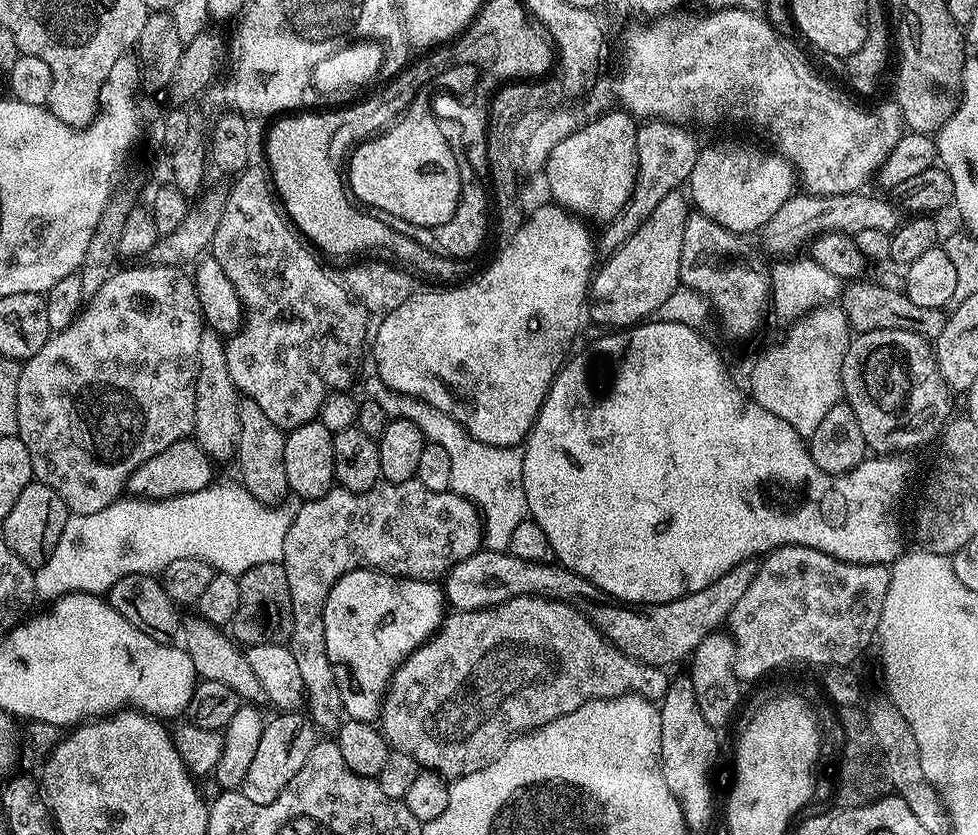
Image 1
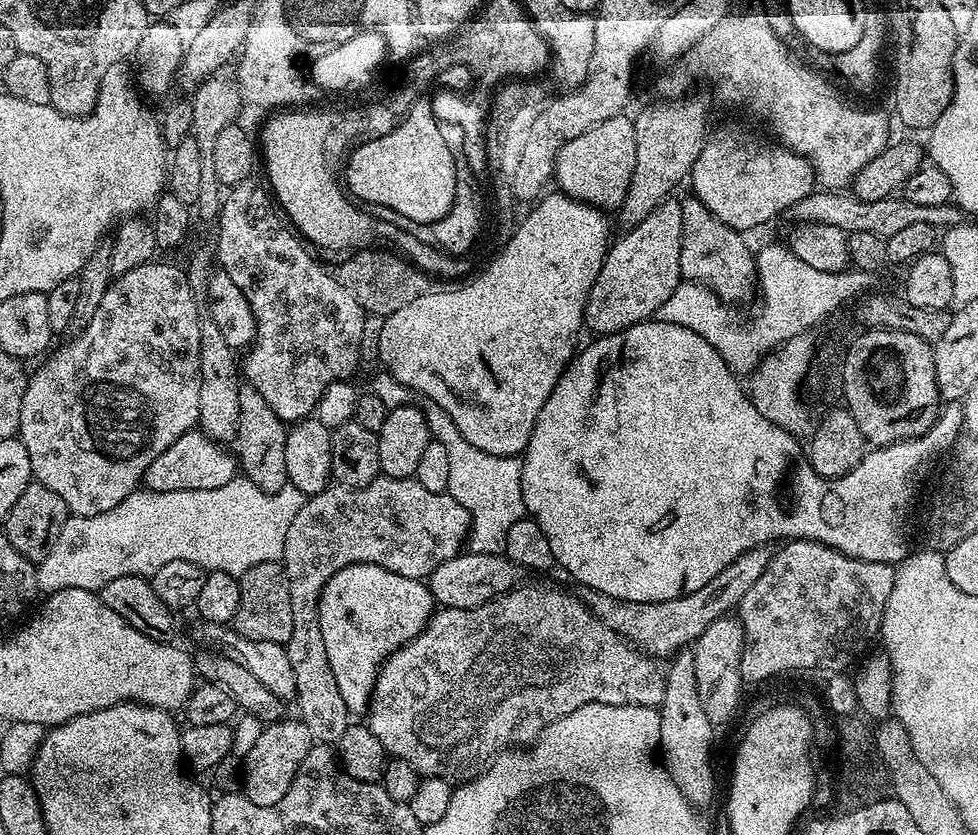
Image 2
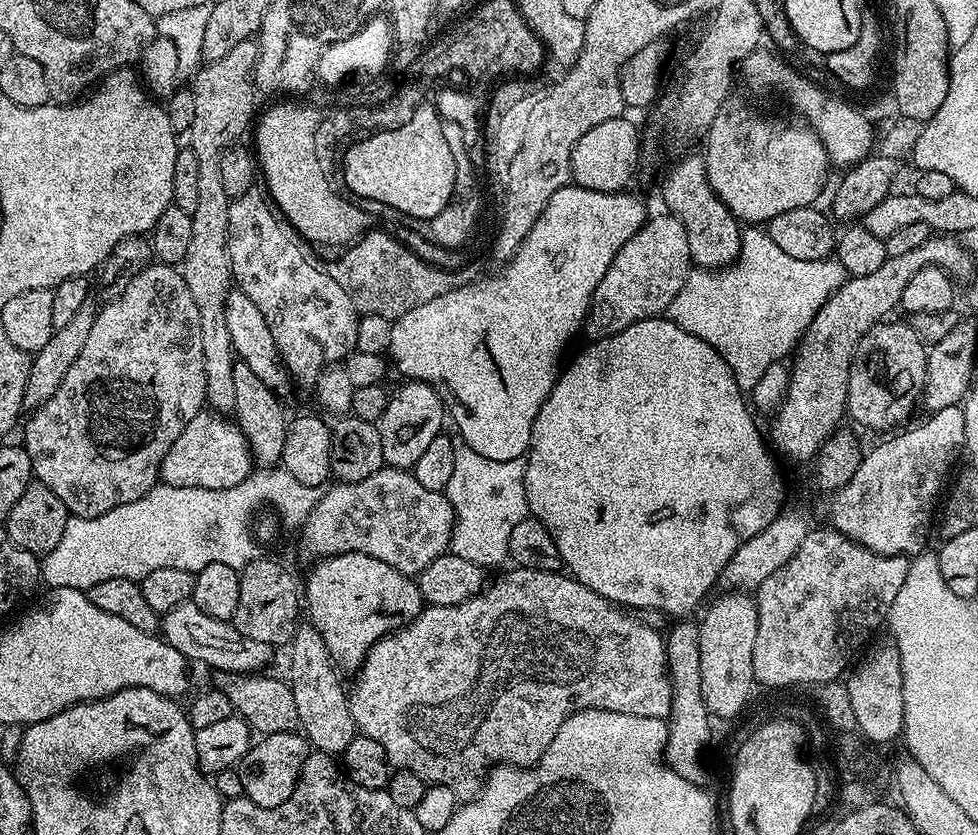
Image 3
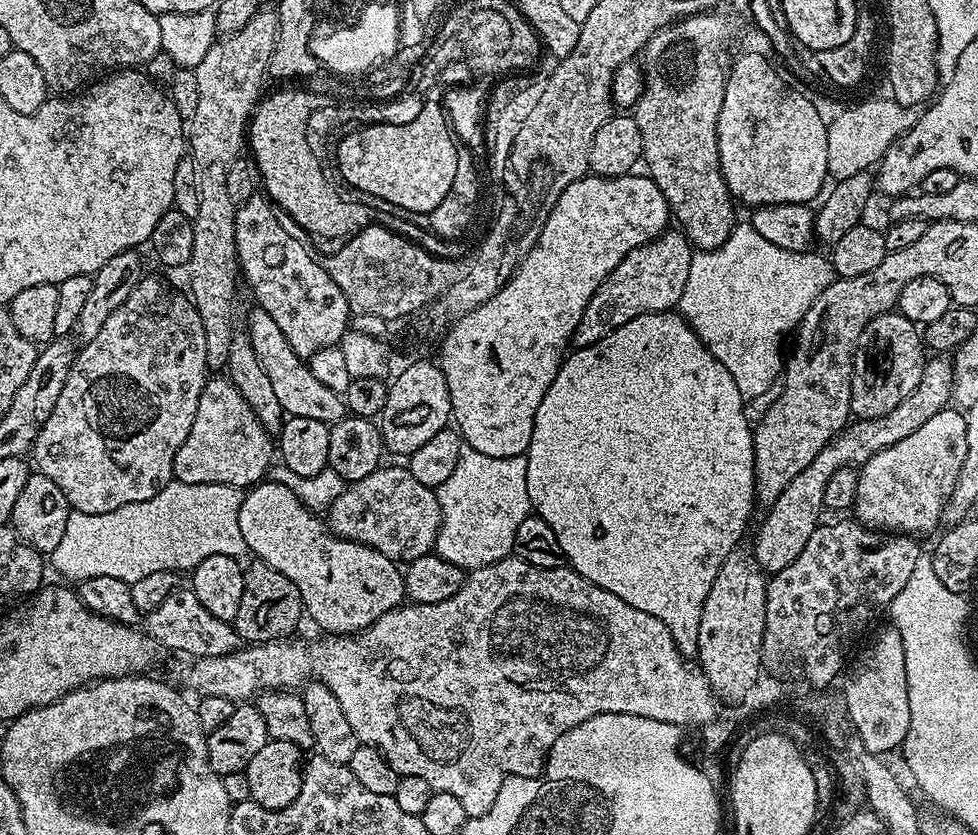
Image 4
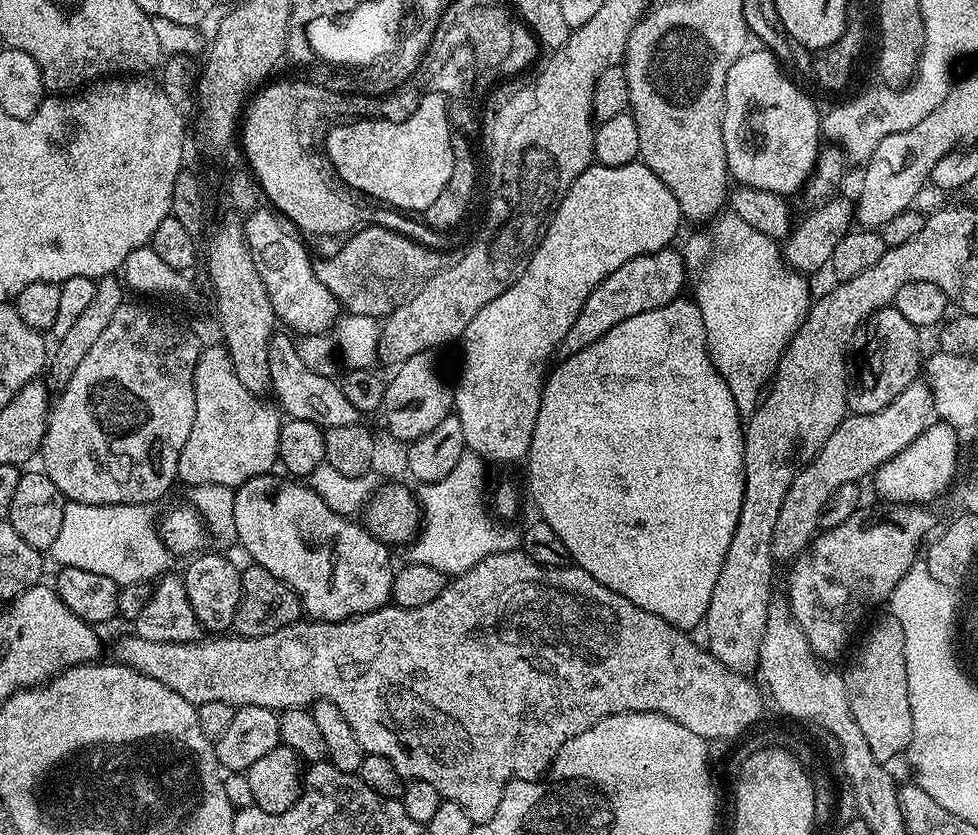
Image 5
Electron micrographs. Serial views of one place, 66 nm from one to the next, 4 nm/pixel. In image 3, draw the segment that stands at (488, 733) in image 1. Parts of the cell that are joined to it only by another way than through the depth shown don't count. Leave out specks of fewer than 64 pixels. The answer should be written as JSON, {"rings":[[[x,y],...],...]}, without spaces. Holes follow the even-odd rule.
{"rings":[[[519,566],[509,567],[509,572],[504,572],[496,581],[489,583],[476,596],[470,597],[466,602],[455,604],[454,606],[428,606],[421,611],[420,615],[415,616],[408,624],[404,625],[399,632],[391,632],[389,636],[381,638],[374,647],[368,651],[368,657],[364,659],[362,667],[355,673],[356,681],[350,684],[348,692],[348,705],[350,706],[350,714],[354,718],[357,729],[363,735],[374,738],[374,742],[378,742],[378,746],[382,746],[382,750],[386,750],[386,758],[393,769],[405,768],[414,774],[418,774],[418,778],[422,778],[425,785],[431,786],[441,784],[442,786],[450,786],[450,790],[456,792],[457,797],[471,798],[480,792],[484,787],[485,779],[493,768],[502,764],[514,764],[517,768],[530,768],[542,758],[542,754],[546,754],[546,750],[550,746],[550,742],[554,742],[554,734],[558,734],[558,730],[562,726],[562,722],[566,722],[566,718],[570,718],[576,712],[584,712],[588,708],[601,708],[602,710],[610,710],[618,714],[634,714],[642,718],[658,718],[664,720],[671,713],[671,696],[672,686],[671,678],[668,673],[667,666],[667,650],[665,648],[665,637],[656,633],[657,629],[653,625],[645,622],[643,619],[635,620],[635,615],[629,614],[621,605],[613,604],[611,600],[602,598],[602,594],[598,594],[594,590],[590,590],[590,586],[582,586],[582,582],[578,582],[570,574],[563,571],[547,572],[546,570],[530,570]]]}

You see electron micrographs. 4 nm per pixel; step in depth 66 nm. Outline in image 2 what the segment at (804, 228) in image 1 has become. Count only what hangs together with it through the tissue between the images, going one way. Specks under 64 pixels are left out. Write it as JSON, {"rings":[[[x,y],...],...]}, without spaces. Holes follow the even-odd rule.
{"rings":[[[814,190],[806,198],[802,198],[802,202],[796,204],[794,215],[800,222],[819,222],[838,226],[847,233],[865,232],[885,238],[898,234],[898,230],[911,226],[913,222],[926,222],[933,224],[937,230],[945,230],[961,223],[962,220],[961,209],[952,202],[942,206],[914,206],[914,202],[903,198],[866,202],[848,190]]]}

